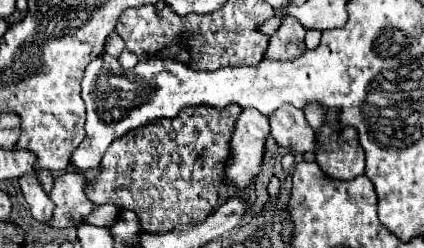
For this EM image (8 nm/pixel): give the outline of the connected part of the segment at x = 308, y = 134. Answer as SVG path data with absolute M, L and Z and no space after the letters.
M284 104L270 116L272 138L290 152L316 154L320 144L314 130L308 126L304 112L290 104Z

